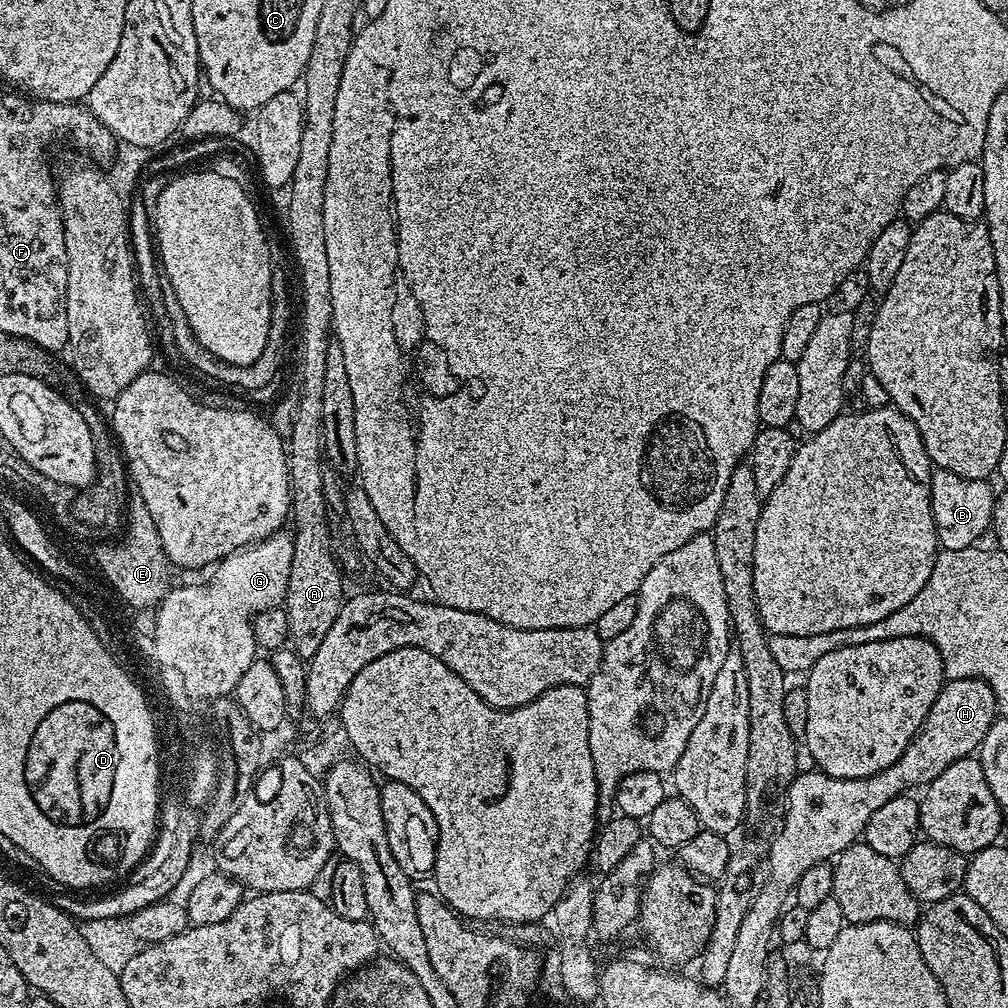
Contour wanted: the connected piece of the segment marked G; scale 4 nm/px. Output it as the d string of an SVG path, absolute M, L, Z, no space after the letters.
M278 531L267 540L225 556L215 565L212 580L205 584L173 587L155 609L160 654L168 659L179 683L181 680L205 702L235 693L238 678L257 659L253 617L285 603L294 548L293 537L287 531Z

